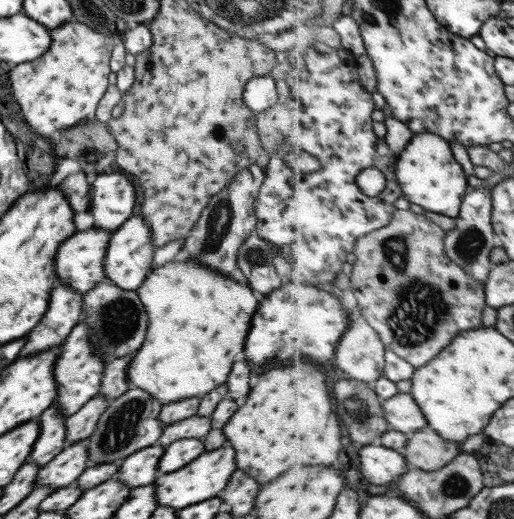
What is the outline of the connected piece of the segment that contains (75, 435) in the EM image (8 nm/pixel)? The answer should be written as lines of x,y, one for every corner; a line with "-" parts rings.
94,395
89,399
89,402
77,409
73,415
64,419
64,447
71,447
73,443
87,440
95,430
95,424
107,408
108,403
102,395

